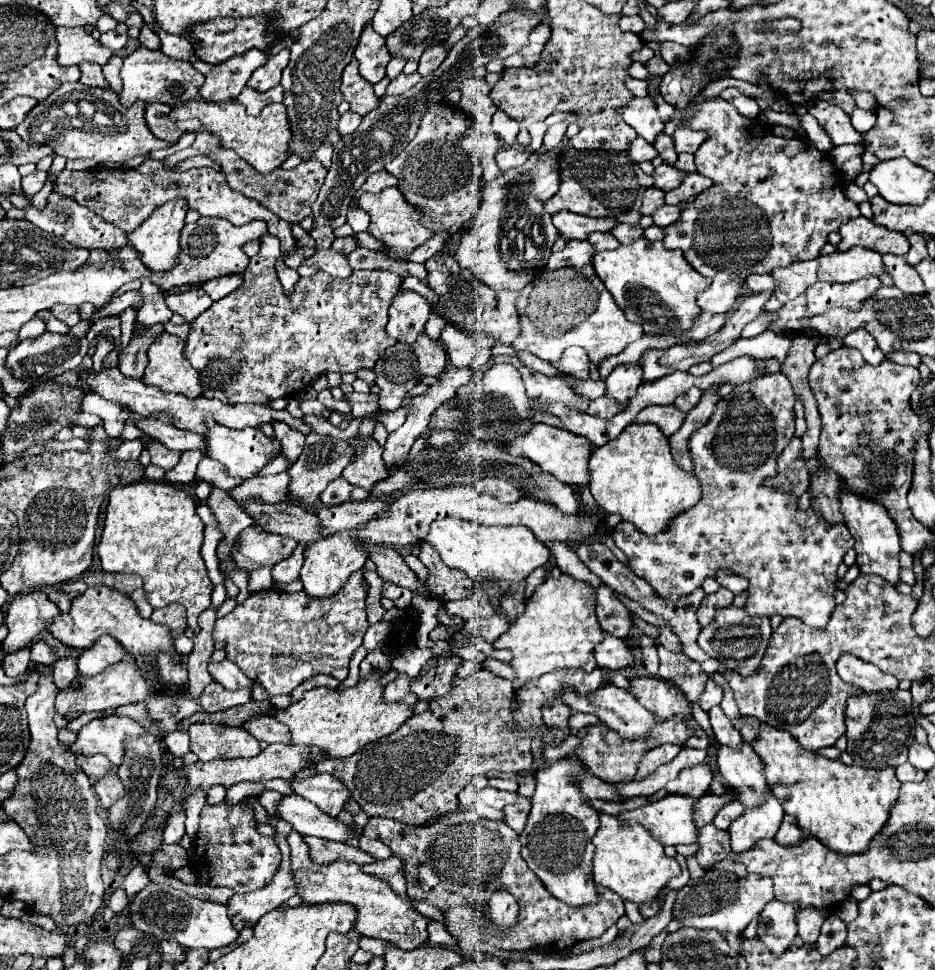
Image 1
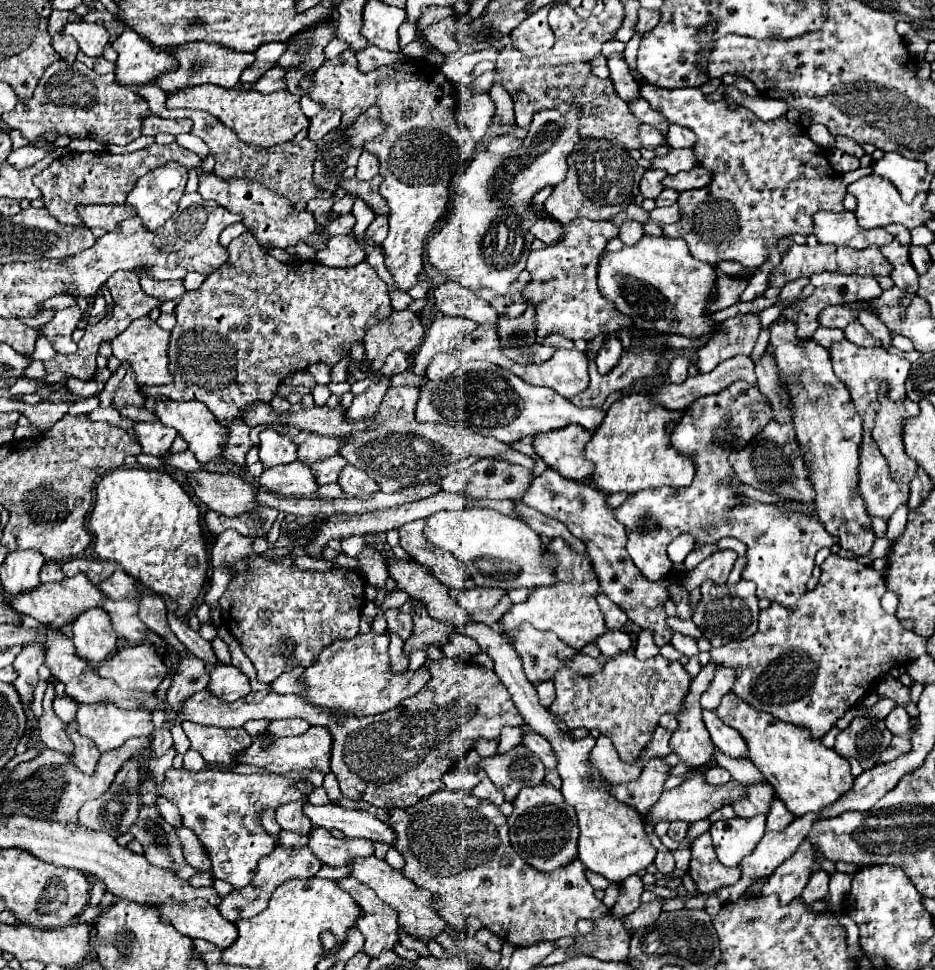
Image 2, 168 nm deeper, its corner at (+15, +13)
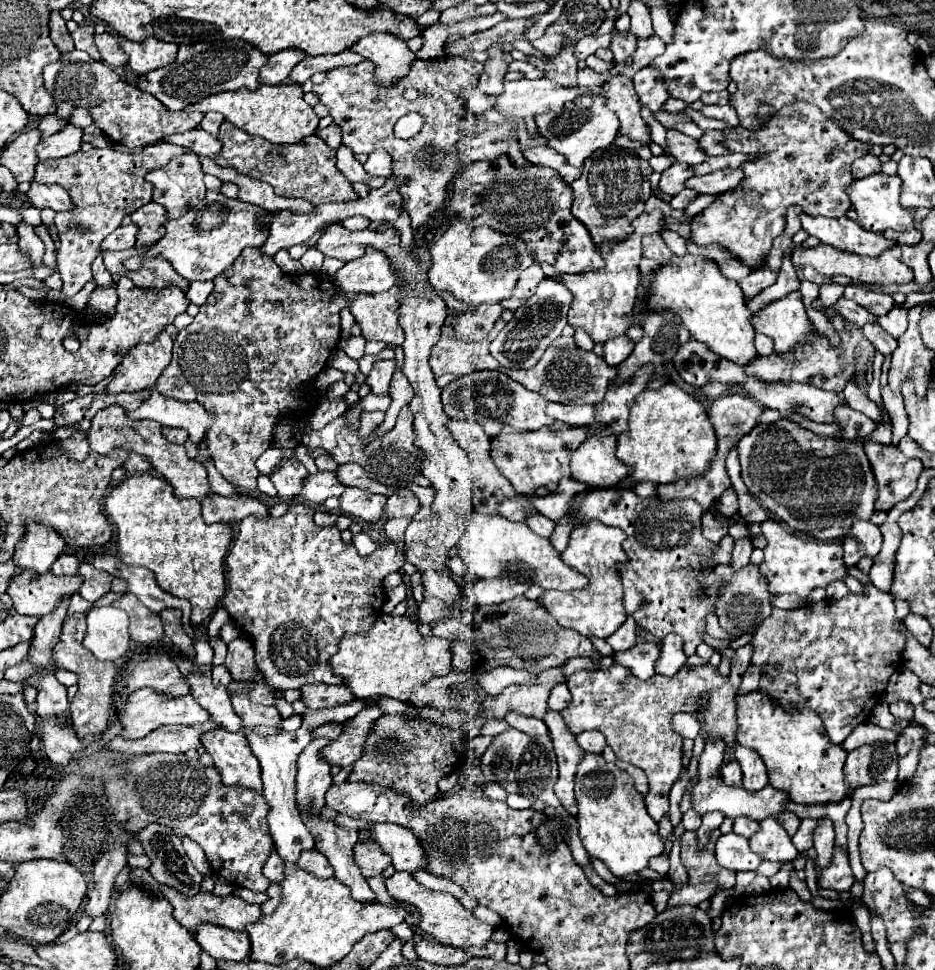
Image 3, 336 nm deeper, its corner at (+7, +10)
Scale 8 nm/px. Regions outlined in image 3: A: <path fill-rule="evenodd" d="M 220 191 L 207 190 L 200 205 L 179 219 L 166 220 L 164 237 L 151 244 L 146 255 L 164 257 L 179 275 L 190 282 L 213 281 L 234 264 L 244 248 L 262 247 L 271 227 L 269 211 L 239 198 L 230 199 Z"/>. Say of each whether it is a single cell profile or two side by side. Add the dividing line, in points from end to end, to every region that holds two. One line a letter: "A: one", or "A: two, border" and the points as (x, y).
A: one

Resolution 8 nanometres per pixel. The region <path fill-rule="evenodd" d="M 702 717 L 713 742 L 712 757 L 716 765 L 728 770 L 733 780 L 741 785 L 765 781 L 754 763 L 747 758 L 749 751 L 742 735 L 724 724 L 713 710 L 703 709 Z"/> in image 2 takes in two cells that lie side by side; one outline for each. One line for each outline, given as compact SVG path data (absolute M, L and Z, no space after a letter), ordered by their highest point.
M703 709L702 717L713 745L717 746L721 753L729 754L729 757L738 760L748 757L747 744L735 728L730 728L730 726L724 724L713 710Z
M713 745L712 757L716 760L717 766L728 770L733 780L741 783L741 785L765 781L764 776L747 757L743 760L729 757L729 754L721 753L715 745Z

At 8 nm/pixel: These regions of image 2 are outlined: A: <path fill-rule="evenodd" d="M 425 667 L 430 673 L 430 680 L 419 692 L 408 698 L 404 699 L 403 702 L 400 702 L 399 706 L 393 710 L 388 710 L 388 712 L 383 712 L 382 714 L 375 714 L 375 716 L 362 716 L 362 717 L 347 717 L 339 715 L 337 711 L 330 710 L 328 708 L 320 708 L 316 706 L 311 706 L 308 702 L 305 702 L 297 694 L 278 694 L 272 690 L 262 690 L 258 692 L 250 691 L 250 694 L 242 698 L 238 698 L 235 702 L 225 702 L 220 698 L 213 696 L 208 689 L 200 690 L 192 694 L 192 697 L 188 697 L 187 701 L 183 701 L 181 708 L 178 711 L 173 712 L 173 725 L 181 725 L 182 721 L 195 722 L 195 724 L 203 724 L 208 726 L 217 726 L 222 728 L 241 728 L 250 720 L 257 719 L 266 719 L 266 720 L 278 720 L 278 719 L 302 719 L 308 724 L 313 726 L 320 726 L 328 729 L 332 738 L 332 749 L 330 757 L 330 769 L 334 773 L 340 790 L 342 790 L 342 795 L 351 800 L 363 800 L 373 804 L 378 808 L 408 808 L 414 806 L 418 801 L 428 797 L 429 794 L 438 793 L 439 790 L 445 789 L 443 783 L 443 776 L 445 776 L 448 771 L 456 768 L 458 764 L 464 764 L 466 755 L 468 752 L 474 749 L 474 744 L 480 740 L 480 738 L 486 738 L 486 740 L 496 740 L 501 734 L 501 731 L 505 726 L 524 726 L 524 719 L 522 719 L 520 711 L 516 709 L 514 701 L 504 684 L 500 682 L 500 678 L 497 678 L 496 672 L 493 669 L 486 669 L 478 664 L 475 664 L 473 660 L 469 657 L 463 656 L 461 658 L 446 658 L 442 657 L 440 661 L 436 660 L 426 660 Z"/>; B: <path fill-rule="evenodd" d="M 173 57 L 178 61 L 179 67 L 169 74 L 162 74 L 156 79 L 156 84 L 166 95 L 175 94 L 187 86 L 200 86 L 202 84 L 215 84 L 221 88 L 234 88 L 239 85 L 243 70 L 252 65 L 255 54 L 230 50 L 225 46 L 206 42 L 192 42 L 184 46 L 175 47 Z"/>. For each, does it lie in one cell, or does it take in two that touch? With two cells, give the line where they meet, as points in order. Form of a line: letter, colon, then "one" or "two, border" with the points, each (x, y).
A: one
B: one

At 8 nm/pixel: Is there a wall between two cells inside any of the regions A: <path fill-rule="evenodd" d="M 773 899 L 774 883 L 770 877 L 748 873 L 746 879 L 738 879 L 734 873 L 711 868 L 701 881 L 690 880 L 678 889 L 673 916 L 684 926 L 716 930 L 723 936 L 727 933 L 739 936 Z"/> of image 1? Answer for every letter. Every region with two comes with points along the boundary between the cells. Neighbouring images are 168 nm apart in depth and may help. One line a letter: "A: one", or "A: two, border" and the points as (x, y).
A: one

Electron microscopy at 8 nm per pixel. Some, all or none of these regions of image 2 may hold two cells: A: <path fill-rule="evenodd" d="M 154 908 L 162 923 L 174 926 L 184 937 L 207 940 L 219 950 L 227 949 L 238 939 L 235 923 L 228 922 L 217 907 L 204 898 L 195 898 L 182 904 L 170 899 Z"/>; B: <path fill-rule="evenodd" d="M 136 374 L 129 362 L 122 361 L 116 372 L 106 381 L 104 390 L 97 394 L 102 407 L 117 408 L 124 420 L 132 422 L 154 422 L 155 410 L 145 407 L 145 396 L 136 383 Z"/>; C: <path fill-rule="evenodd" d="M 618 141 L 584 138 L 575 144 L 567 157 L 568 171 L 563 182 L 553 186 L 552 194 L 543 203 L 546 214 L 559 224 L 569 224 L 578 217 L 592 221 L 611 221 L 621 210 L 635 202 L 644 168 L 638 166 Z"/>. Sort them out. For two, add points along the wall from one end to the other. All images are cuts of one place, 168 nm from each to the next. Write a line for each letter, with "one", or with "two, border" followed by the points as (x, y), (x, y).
A: one
B: two, border (144, 407), (124, 404), (117, 409)
C: one

